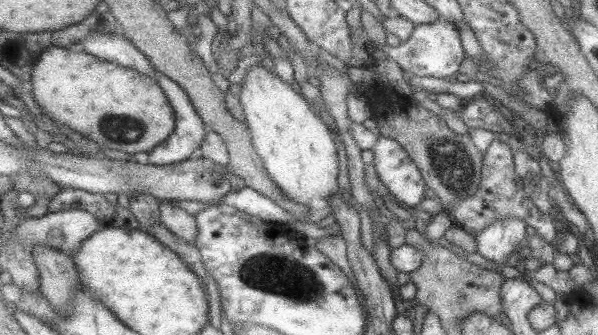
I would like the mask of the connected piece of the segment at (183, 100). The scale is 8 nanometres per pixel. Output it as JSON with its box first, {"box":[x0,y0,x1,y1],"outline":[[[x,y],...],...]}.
{"box":[149,71,209,166],"outline":[[[157,71],[157,76],[159,84],[168,92],[169,99],[175,107],[178,125],[169,140],[152,150],[149,162],[157,166],[179,164],[191,159],[197,150],[201,149],[203,141],[209,135],[209,126],[183,86],[161,71]]]}

